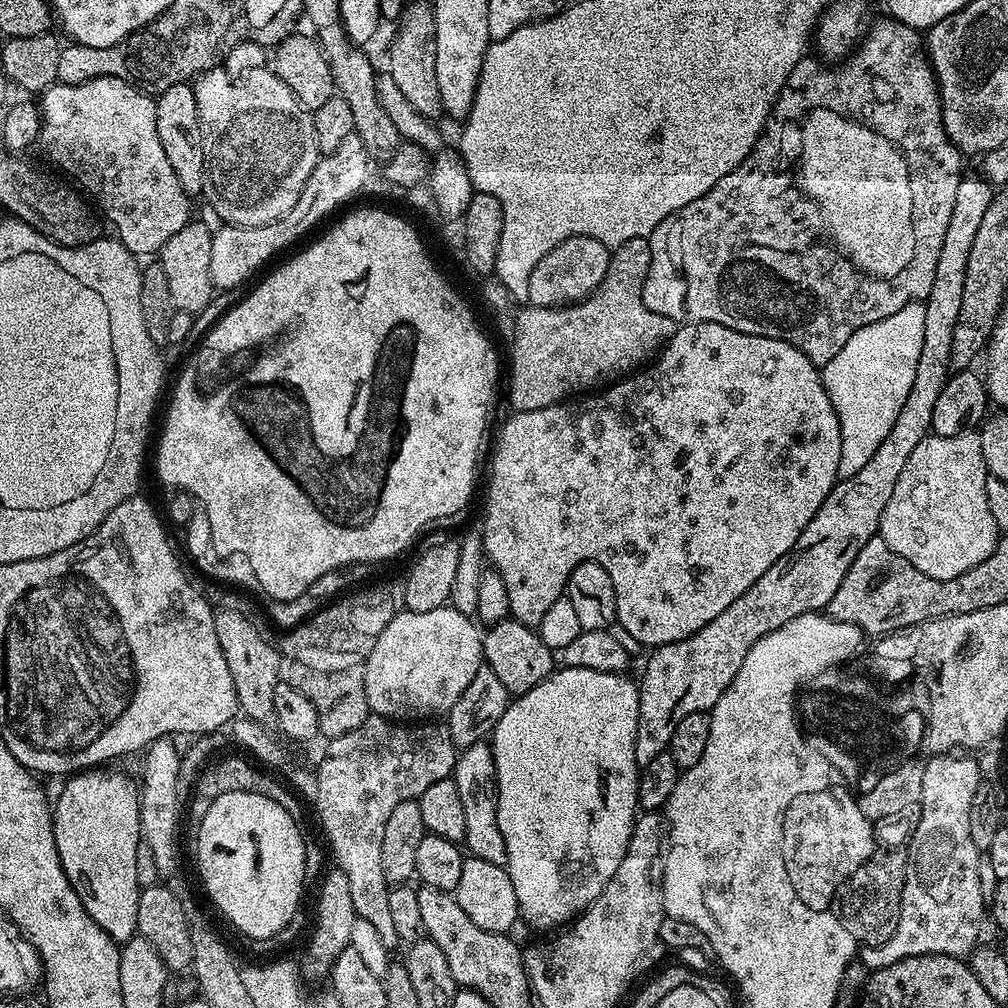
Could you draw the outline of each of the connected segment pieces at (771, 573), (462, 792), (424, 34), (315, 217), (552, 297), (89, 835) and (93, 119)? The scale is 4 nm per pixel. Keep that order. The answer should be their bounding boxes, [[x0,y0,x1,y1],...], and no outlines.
[[634,175,994,766],[454,742,507,865],[387,3,442,121],[210,134,370,289],[527,236,609,308],[51,766,142,942],[38,78,190,258]]

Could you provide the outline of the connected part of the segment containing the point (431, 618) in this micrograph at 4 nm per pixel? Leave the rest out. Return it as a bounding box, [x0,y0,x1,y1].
[362,606,484,722]

